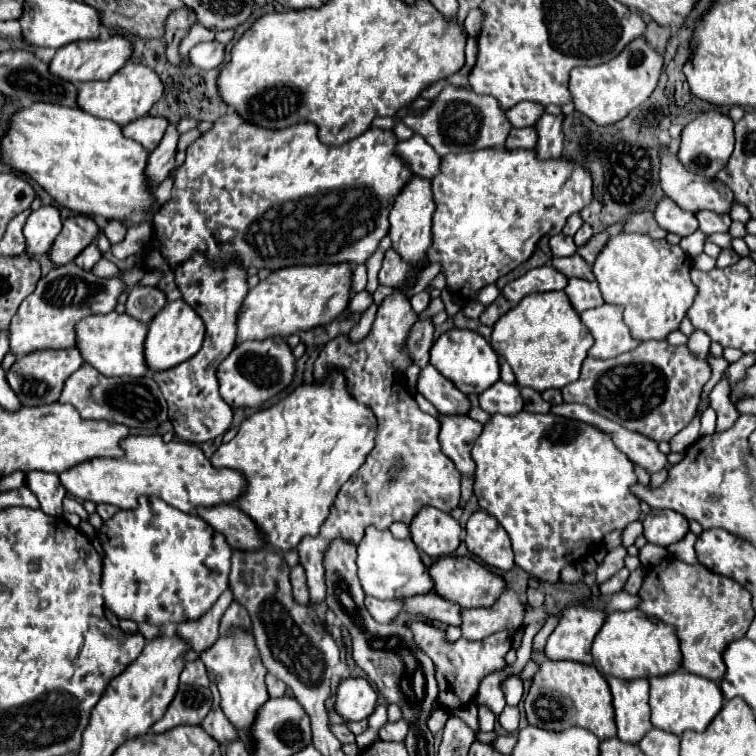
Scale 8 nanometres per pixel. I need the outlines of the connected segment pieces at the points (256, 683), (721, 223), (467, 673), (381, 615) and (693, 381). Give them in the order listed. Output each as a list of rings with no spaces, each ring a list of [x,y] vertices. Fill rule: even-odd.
[[[232,628],[232,632],[228,636],[220,636],[210,648],[206,648],[200,654],[200,658],[206,664],[210,682],[214,682],[220,692],[222,712],[236,726],[236,730],[248,730],[252,726],[256,710],[268,700],[268,692],[266,692],[266,684],[264,684],[266,666],[260,658],[252,630]]]
[[[698,212],[696,214],[698,222],[700,222],[700,230],[704,234],[714,234],[714,232],[728,232],[730,230],[730,216],[720,216],[714,212]]]
[[[412,620],[410,630],[414,634],[414,642],[416,646],[430,656],[430,660],[434,662],[434,670],[436,670],[436,680],[438,680],[438,704],[444,710],[456,710],[456,708],[464,708],[470,704],[470,700],[476,696],[478,684],[480,680],[490,674],[492,670],[504,668],[504,654],[512,648],[512,634],[510,632],[498,632],[498,636],[488,636],[488,640],[468,640],[468,638],[460,638],[454,642],[448,642],[444,638],[444,630],[436,628],[430,622],[422,622],[422,620]],[[442,676],[446,682],[446,690],[442,692]]]
[[[372,596],[366,598],[366,608],[372,614],[376,622],[392,622],[404,608],[406,598],[396,598],[396,600],[376,600]]]
[[[652,340],[616,358],[596,360],[588,356],[580,378],[564,386],[562,396],[564,402],[586,404],[600,416],[660,442],[670,440],[690,424],[700,404],[700,392],[710,376],[710,364],[694,358],[686,346]]]

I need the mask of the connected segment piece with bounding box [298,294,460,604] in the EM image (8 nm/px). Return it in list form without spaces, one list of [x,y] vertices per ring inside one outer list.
[[[390,294],[382,300],[376,320],[368,336],[360,342],[352,342],[348,336],[336,336],[320,352],[314,364],[314,378],[326,376],[328,366],[338,366],[346,374],[348,388],[356,400],[368,404],[378,418],[378,434],[374,450],[360,466],[356,476],[344,484],[330,508],[328,520],[322,524],[318,536],[306,536],[298,544],[300,564],[308,576],[310,602],[322,602],[326,596],[326,570],[324,554],[338,538],[358,546],[368,526],[386,530],[392,522],[406,522],[422,506],[436,506],[444,512],[452,512],[460,502],[460,474],[452,460],[442,454],[438,434],[440,422],[424,414],[414,396],[406,388],[406,368],[412,364],[410,354],[404,348],[410,328],[418,320],[410,306],[410,300],[402,294]]]

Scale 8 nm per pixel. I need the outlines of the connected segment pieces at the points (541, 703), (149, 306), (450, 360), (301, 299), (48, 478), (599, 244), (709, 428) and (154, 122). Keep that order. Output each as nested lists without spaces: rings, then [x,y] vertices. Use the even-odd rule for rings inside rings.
[[[546,660],[540,664],[534,674],[528,696],[524,698],[524,712],[532,726],[544,730],[566,730],[572,726],[582,726],[594,732],[600,740],[616,736],[614,724],[614,706],[612,692],[606,678],[596,672],[594,666],[580,662],[552,662]]]
[[[134,284],[128,292],[128,302],[126,302],[126,314],[150,322],[164,306],[166,306],[166,294],[156,288],[156,286],[142,286]]]
[[[452,328],[444,332],[430,350],[430,364],[438,368],[442,376],[452,380],[466,394],[482,394],[500,380],[500,364],[492,346],[474,330]]]
[[[348,262],[280,268],[248,292],[238,314],[238,342],[264,340],[268,336],[286,338],[294,332],[328,324],[346,310],[350,296],[352,266]]]
[[[34,470],[26,474],[26,484],[40,500],[40,510],[50,516],[62,516],[62,500],[68,494],[60,482],[58,474]]]
[[[602,232],[602,234],[594,234],[594,238],[584,246],[584,248],[578,248],[578,254],[592,266],[596,262],[596,256],[600,254],[600,250],[606,246],[610,234],[608,232]]]
[[[708,406],[702,414],[702,428],[700,428],[700,436],[706,436],[706,434],[712,434],[716,428],[716,412],[712,406]]]
[[[146,114],[138,120],[128,122],[122,128],[122,132],[124,132],[124,136],[130,136],[132,140],[144,144],[148,150],[154,150],[160,144],[166,128],[168,128],[168,118]]]

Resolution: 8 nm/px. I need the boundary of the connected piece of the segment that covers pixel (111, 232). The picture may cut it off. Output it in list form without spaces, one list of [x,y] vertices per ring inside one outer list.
[[[106,224],[104,234],[110,238],[110,242],[112,242],[112,244],[116,244],[116,242],[120,242],[120,240],[124,238],[126,228],[120,228],[120,224]]]

